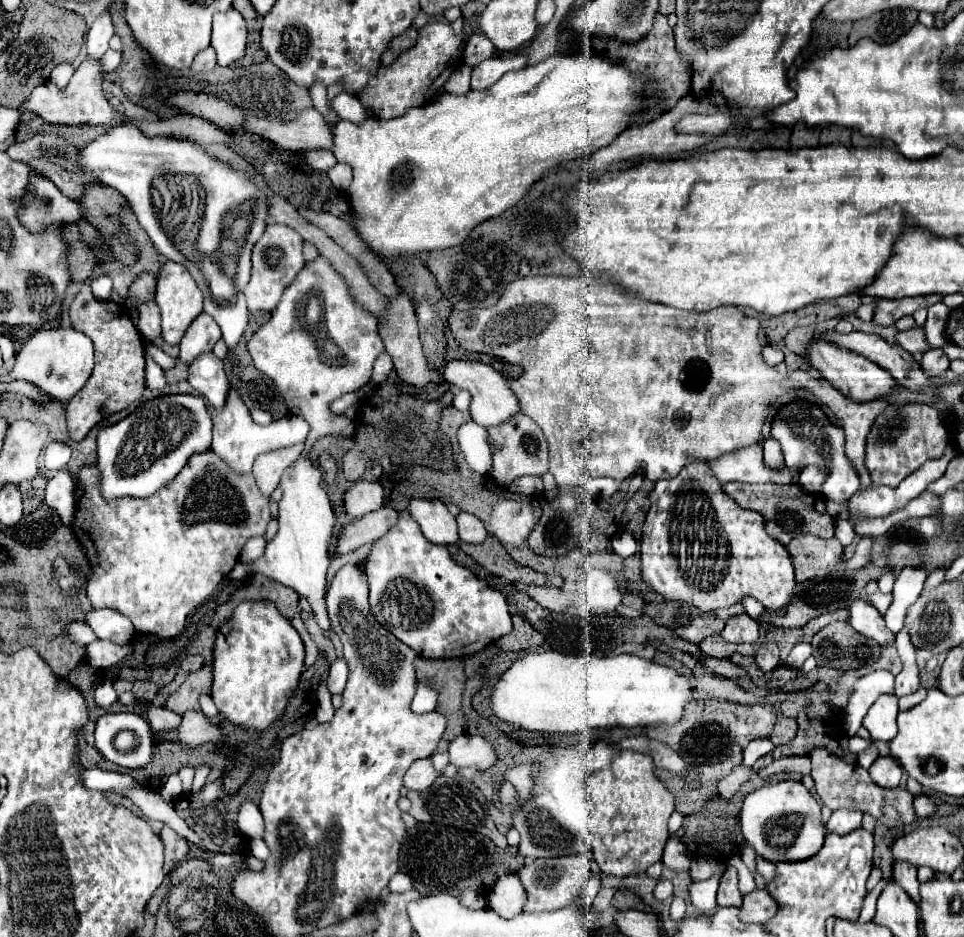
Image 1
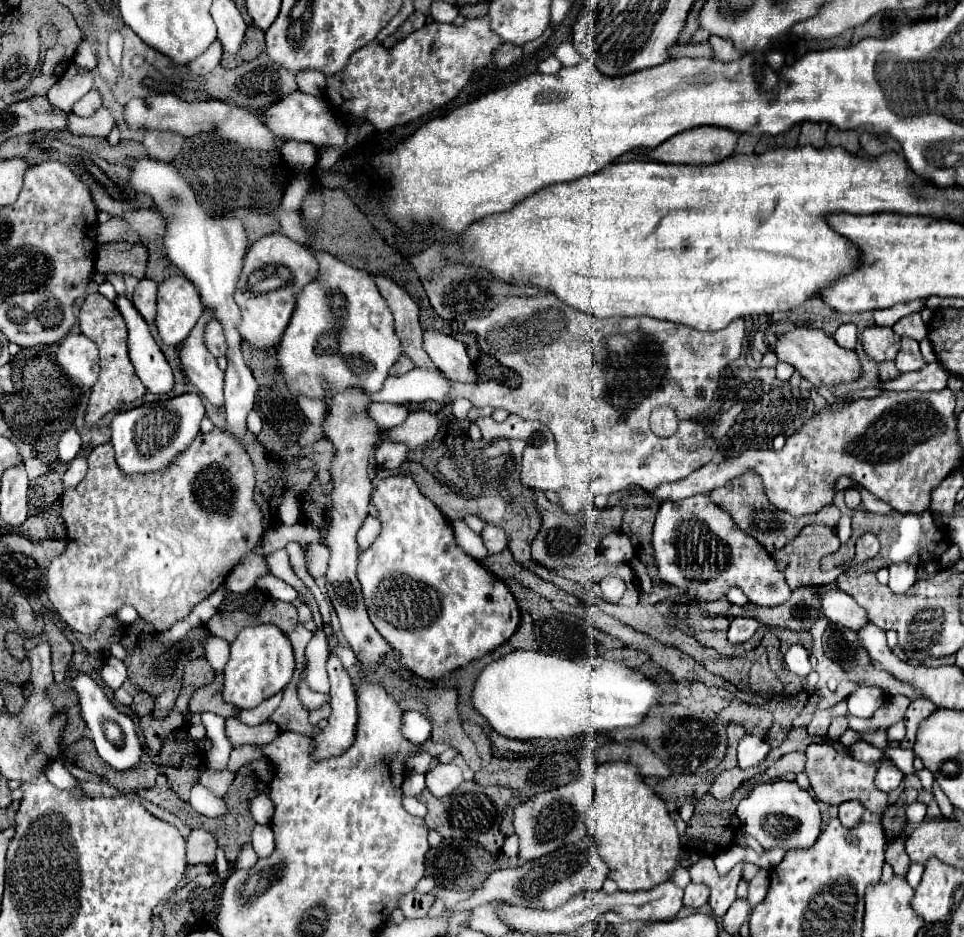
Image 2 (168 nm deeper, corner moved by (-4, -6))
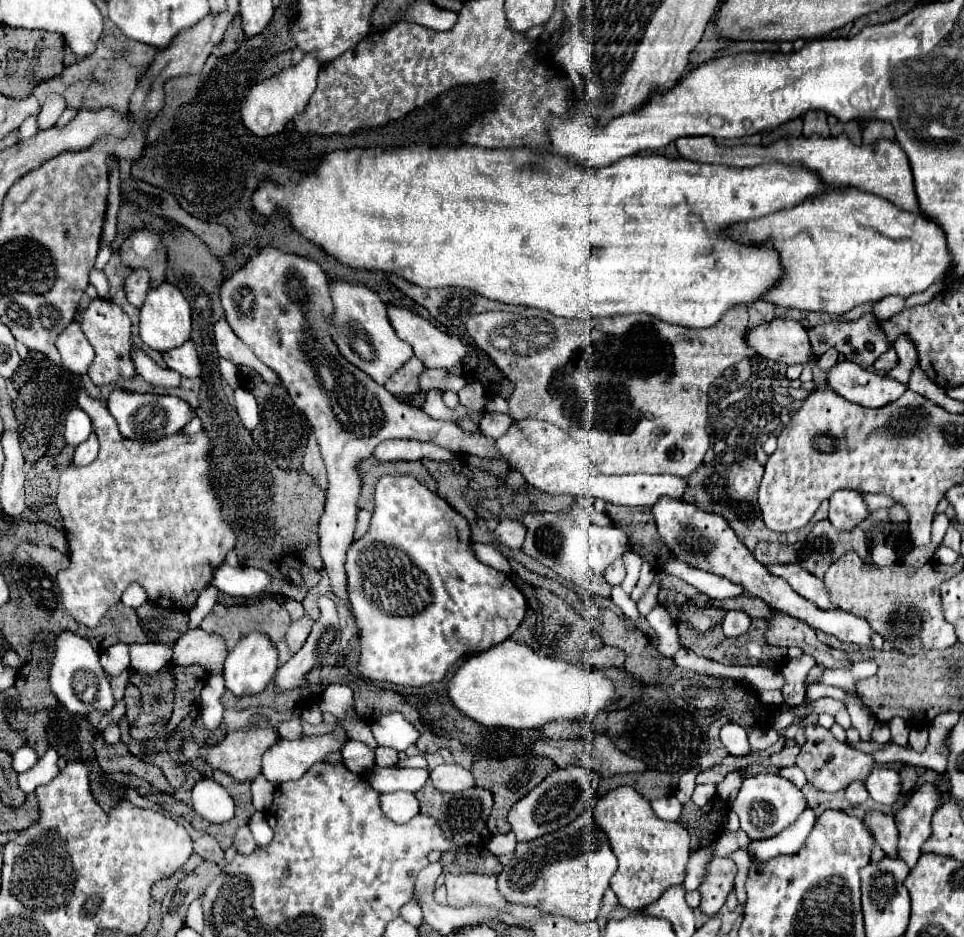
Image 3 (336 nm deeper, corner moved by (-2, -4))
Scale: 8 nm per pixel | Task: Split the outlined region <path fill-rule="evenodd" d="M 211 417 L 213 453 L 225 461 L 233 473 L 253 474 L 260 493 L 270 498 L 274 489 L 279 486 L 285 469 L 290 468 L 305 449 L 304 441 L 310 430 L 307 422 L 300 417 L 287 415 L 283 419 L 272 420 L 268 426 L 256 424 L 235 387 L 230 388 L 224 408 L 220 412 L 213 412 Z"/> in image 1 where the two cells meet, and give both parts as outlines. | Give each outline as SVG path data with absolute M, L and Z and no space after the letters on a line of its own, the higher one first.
M235 387L230 388L224 408L220 412L213 412L211 417L213 421L211 450L222 461L226 462L226 466L229 466L233 470L233 473L237 474L251 474L256 457L262 453L283 447L304 444L310 430L306 421L303 421L300 417L291 415L287 415L283 419L272 420L272 423L268 426L256 424Z
M298 444L262 453L256 457L251 474L262 495L271 497L274 489L279 486L285 469L298 460L304 449L304 444Z

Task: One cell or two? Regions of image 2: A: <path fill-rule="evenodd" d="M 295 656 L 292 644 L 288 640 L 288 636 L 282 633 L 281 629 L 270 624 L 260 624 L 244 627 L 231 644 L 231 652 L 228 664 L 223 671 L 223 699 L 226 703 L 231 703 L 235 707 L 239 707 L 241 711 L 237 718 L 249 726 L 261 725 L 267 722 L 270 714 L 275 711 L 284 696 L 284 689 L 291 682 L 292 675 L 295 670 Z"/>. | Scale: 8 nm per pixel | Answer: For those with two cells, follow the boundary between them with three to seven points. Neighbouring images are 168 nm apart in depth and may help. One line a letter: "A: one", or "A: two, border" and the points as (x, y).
A: two, border (282, 690), (262, 700), (253, 708), (241, 710)

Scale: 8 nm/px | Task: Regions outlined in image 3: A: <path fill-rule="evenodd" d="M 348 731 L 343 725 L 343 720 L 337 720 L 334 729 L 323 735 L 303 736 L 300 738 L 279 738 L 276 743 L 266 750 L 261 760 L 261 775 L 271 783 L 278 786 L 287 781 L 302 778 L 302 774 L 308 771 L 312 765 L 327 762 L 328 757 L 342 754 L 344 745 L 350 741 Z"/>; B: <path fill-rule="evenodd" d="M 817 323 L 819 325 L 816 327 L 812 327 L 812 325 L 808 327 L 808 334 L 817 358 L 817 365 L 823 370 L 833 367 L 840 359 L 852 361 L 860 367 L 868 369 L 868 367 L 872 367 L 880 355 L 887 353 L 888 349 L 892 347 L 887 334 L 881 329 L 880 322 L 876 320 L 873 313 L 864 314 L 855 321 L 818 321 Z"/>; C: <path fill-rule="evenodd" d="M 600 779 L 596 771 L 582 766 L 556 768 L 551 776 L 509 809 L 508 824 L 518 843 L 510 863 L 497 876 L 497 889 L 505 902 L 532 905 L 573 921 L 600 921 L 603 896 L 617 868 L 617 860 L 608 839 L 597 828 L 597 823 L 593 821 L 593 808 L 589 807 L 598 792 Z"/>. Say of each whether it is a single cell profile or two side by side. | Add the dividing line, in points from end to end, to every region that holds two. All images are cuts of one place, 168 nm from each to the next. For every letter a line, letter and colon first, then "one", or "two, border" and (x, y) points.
A: one
B: two, border (817, 358), (830, 347), (836, 349), (840, 358)
C: two, border (589, 808), (570, 824), (566, 824), (562, 828), (524, 843), (518, 843)

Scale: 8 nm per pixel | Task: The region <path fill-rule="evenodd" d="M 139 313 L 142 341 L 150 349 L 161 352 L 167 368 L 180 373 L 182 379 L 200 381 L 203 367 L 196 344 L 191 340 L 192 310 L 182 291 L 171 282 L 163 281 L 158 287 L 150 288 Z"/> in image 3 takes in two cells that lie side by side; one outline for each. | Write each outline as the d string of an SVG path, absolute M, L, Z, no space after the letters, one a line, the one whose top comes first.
M163 281L158 287L150 288L145 297L144 304L139 312L140 330L139 334L144 343L150 349L161 352L162 354L169 349L175 349L191 340L192 335L192 310L190 303L176 285Z
M192 340L163 353L163 360L167 368L180 373L182 379L200 381L203 367L196 344Z

